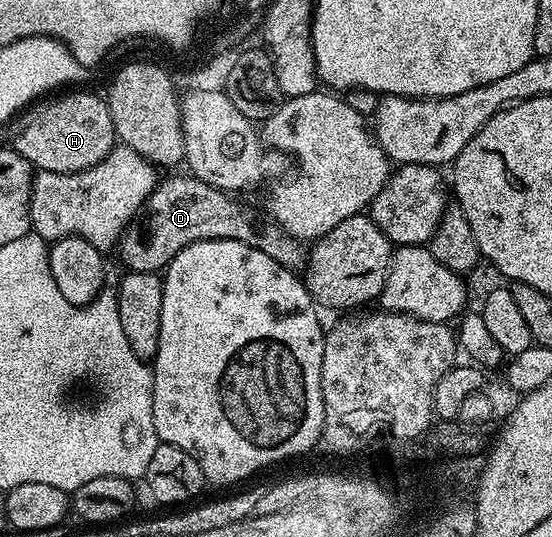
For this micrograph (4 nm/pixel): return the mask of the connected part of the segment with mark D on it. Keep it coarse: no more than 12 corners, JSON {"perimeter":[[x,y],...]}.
{"perimeter":[[192,175],[158,180],[116,252],[161,273],[183,247],[231,239],[294,271],[307,245]]}

